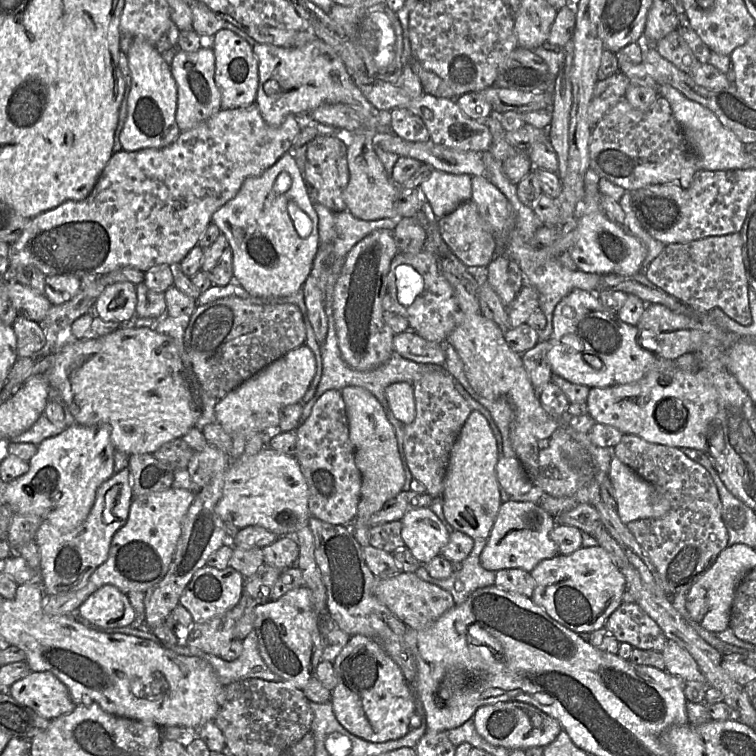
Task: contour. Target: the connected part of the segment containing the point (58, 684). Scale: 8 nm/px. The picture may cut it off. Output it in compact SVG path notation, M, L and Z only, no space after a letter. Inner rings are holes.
M49 671L29 672L26 677L12 684L8 688L8 693L18 702L30 707L48 720L71 713L77 705L71 698L67 686Z

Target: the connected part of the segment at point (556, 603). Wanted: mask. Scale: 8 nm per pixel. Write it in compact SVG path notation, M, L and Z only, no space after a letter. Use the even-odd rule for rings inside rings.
M599 545L545 559L530 574L535 581L532 601L555 621L578 634L603 628L609 616L622 604L625 577Z

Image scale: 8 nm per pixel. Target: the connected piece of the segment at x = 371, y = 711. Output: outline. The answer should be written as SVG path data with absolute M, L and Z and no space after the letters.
M363 635L352 636L333 664L337 685L332 692L332 707L347 731L372 743L396 740L410 731L410 717L415 713L412 686L376 641Z

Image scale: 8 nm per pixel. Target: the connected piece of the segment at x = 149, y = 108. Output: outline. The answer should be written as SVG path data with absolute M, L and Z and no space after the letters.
M133 37L127 52L132 82L128 96L127 118L119 135L122 150L164 148L174 142L181 131L176 123L177 84L170 66L156 47L140 37Z

